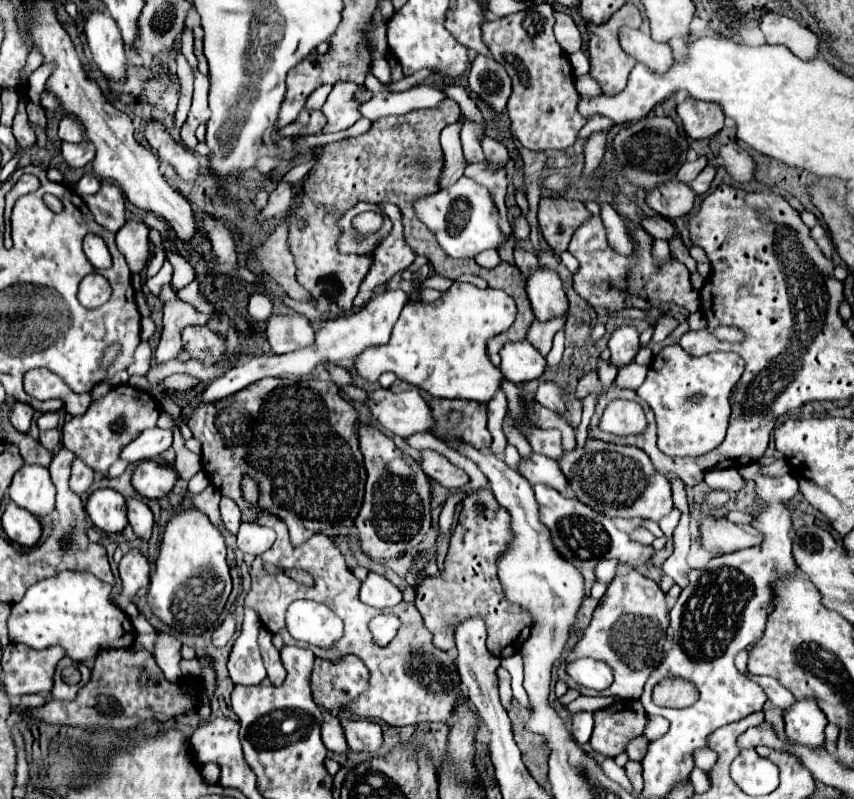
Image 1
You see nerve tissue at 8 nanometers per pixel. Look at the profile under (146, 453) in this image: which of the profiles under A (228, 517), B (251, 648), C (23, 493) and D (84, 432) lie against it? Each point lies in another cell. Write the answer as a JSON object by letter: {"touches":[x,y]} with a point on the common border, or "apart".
{"A":"apart","B":"apart","C":"apart","D":{"touches":[134,439]}}

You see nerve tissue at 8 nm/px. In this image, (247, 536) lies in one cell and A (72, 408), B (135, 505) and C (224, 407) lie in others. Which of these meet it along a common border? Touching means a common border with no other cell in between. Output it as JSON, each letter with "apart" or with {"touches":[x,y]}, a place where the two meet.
{"A":"apart","B":"apart","C":{"touches":[249,522]}}

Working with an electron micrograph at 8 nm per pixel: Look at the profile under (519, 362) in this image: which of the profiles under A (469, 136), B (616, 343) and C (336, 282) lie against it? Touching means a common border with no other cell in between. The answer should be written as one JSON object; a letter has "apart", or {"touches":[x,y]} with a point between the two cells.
{"A":"apart","B":"apart","C":{"touches":[503,346]}}

